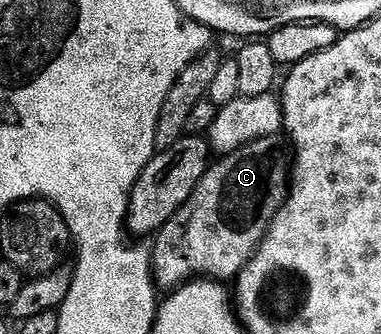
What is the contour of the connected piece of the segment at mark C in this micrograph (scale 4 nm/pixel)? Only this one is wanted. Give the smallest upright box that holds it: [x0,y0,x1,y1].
[152,135,291,289]

